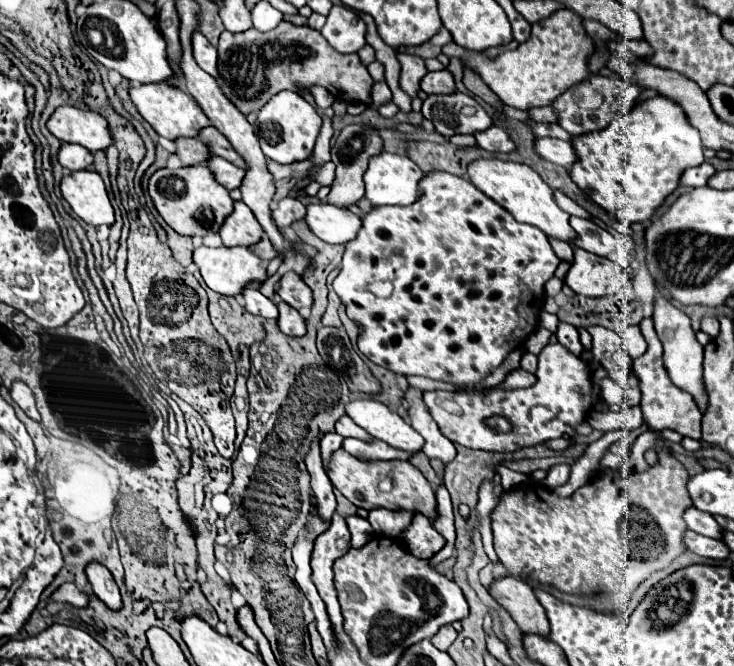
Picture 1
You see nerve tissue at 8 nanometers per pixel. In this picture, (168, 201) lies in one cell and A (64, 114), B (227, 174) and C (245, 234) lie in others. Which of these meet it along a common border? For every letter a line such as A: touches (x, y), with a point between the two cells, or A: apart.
A: apart
B: touches (215, 178)
C: touches (227, 216)

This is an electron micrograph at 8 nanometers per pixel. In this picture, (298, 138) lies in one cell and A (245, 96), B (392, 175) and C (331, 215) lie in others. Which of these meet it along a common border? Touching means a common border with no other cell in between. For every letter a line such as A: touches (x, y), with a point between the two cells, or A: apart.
A: touches (276, 94)
B: apart
C: apart

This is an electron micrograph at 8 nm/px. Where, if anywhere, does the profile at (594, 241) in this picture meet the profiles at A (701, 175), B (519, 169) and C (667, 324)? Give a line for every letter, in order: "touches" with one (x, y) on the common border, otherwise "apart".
A: apart
B: touches (571, 226)
C: apart

